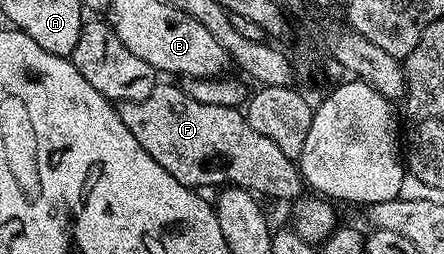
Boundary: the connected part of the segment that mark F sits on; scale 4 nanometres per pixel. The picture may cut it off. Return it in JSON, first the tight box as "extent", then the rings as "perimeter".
{"extent":[118,83,305,202],"perimeter":[[[157,83],[154,91],[141,101],[121,101],[118,116],[130,131],[134,141],[140,144],[140,152],[150,155],[158,167],[166,167],[178,183],[189,187],[216,185],[215,187],[235,187],[246,189],[253,195],[277,197],[280,201],[291,202],[305,192],[304,179],[300,175],[297,162],[282,155],[282,150],[273,141],[266,139],[259,131],[250,127],[247,116],[239,108],[214,107],[210,103],[197,103],[177,85]]]}

